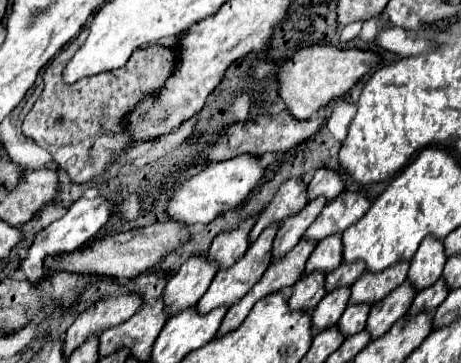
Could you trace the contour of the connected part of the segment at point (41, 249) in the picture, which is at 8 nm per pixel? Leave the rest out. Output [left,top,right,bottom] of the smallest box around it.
[22,196,112,284]

